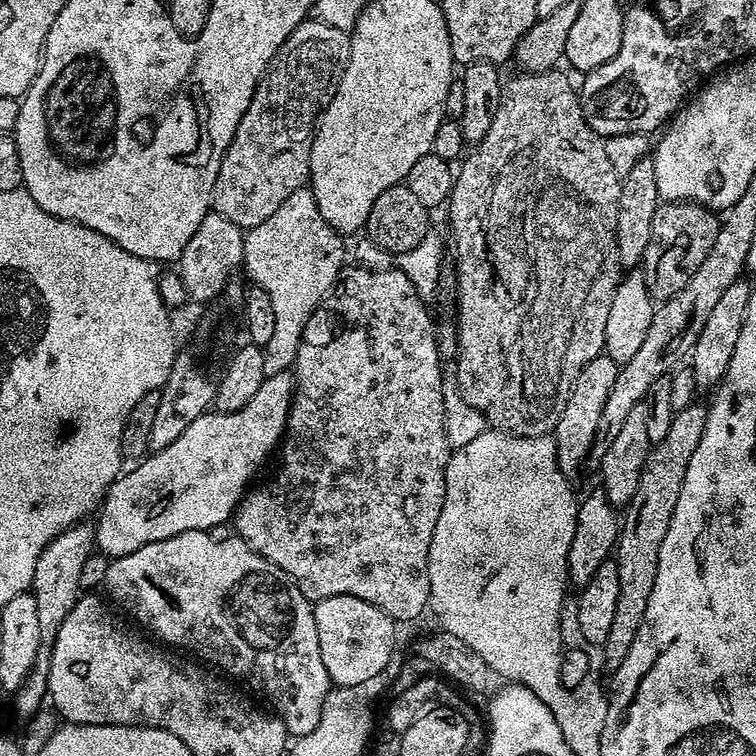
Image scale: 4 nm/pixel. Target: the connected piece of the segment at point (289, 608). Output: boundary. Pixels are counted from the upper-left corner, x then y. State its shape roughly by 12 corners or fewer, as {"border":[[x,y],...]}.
{"border":[[186,530],[105,590],[299,738],[334,685],[313,605],[247,540]]}

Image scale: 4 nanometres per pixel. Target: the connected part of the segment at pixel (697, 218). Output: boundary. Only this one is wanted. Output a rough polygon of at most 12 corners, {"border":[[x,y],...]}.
{"border":[[687,202],[654,210],[642,261],[653,301],[706,262],[721,217]]}

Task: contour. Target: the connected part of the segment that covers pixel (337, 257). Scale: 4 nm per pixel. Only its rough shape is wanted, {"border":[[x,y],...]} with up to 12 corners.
{"border":[[308,186],[245,231],[243,271],[270,294],[266,377],[295,365],[345,267]]}

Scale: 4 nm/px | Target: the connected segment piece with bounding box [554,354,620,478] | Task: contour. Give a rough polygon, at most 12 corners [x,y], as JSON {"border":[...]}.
{"border":[[601,354],[573,382],[554,433],[575,478],[591,457],[620,365]]}

